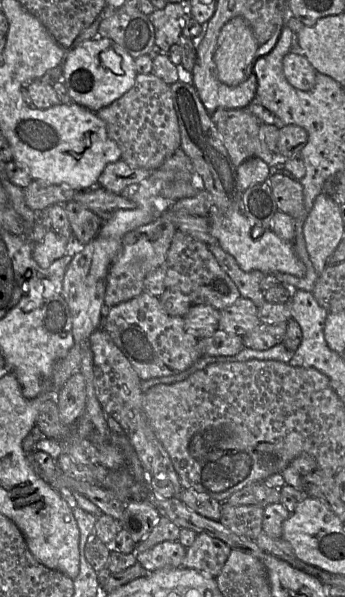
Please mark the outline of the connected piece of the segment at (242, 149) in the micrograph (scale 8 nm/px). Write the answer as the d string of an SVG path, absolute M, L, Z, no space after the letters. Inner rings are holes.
M246 108L217 109L211 119L236 167L253 157L274 168L286 160L287 157L275 154L265 146L260 134L262 122Z

